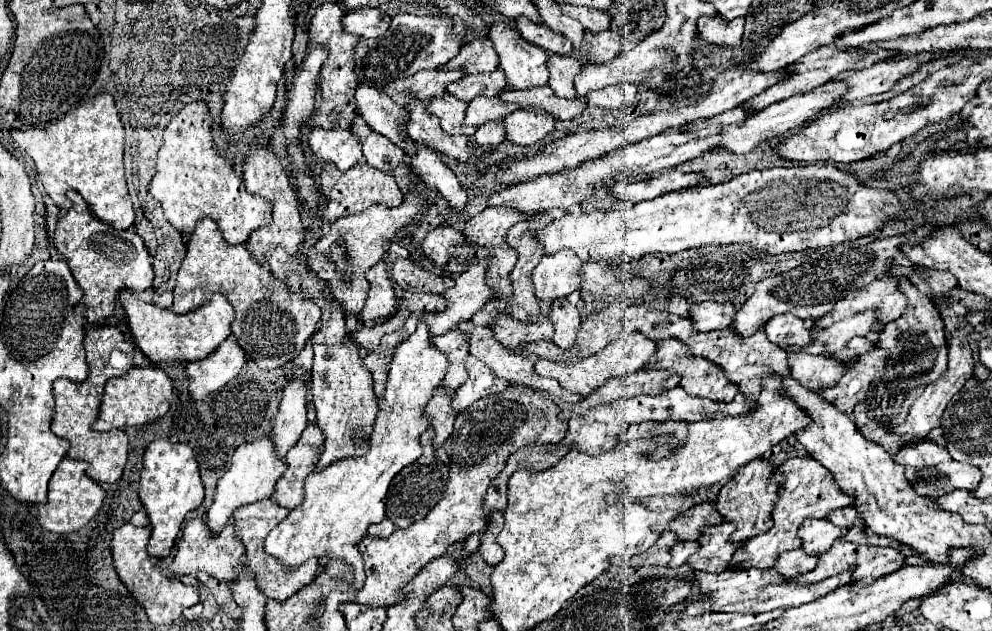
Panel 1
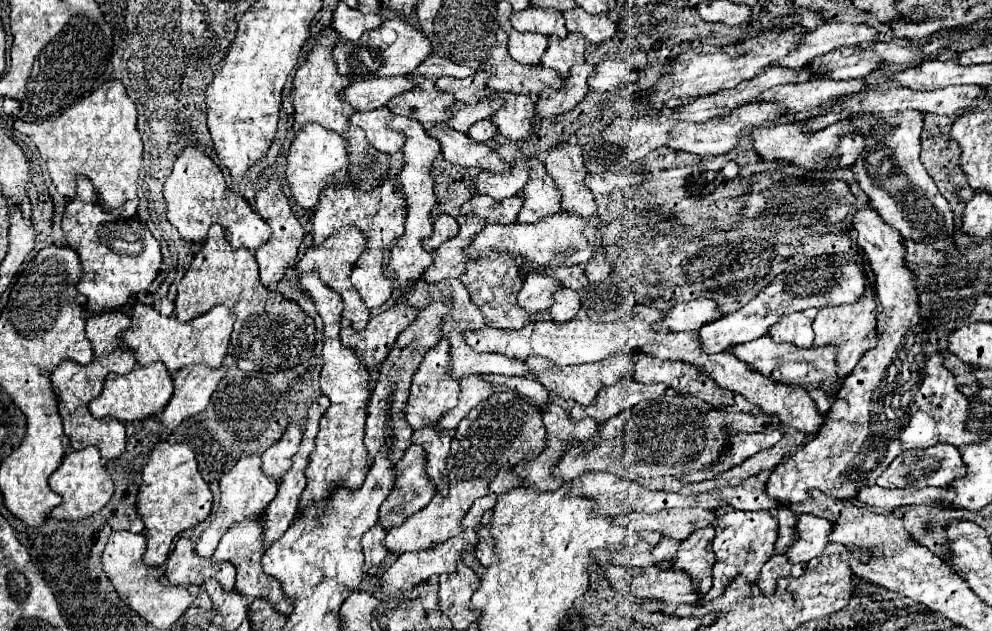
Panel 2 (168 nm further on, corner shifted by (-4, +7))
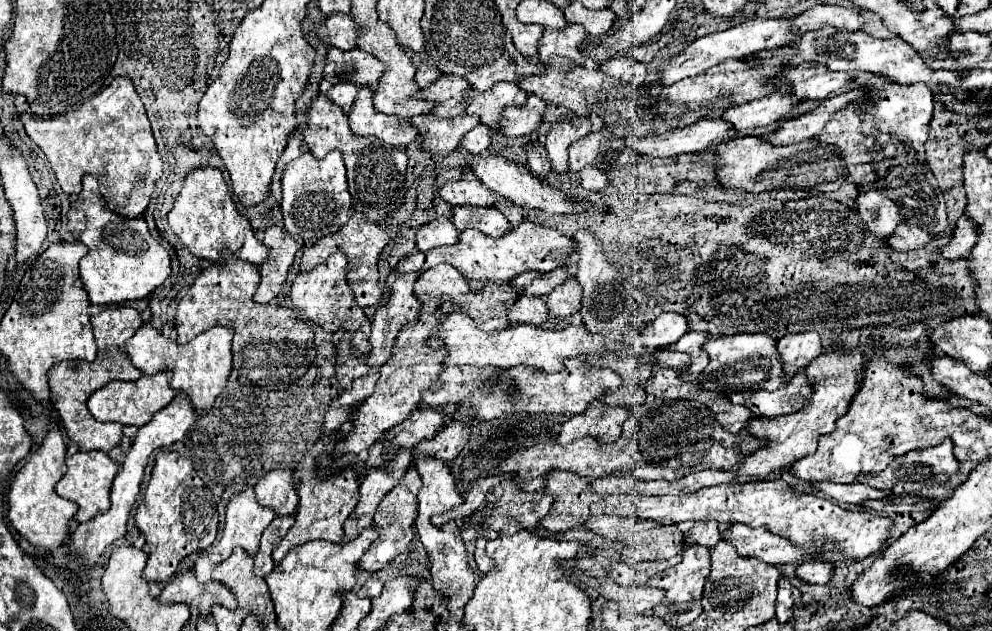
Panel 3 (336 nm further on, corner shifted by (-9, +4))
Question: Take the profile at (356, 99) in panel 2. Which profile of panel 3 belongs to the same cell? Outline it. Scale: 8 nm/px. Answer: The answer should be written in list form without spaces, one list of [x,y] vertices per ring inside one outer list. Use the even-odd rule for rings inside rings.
[[[337,83],[337,85],[333,85],[325,95],[327,95],[331,101],[335,101],[345,113],[349,113],[362,87],[362,85],[357,85],[356,83]]]

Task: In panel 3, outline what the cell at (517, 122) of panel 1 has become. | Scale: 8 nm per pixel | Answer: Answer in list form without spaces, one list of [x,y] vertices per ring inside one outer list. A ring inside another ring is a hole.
[[[497,83],[491,91],[485,93],[471,89],[471,95],[467,97],[467,113],[481,117],[481,123],[491,131],[499,131],[499,121],[509,105],[523,107],[527,103],[527,97],[521,97],[521,87],[517,87],[517,83]]]

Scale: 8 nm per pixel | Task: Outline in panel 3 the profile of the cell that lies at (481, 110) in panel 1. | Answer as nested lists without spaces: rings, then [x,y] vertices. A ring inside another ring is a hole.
[[[415,115],[409,119],[421,135],[421,145],[429,153],[451,153],[459,147],[461,139],[467,131],[477,127],[481,121],[475,115],[459,115],[459,117],[437,117],[437,115]]]

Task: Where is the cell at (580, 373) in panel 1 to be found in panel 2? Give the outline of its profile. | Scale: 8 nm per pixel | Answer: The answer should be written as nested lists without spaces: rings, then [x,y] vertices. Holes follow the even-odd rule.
[[[618,352],[618,354],[610,356],[610,358],[604,358],[600,362],[594,362],[594,364],[586,364],[586,366],[566,366],[566,368],[558,368],[556,364],[550,364],[550,360],[546,360],[542,356],[530,356],[530,358],[526,358],[526,366],[530,368],[530,376],[534,376],[542,386],[546,386],[550,394],[554,394],[554,396],[558,396],[562,400],[574,400],[574,402],[578,402],[574,408],[580,406],[580,416],[586,417],[588,414],[584,412],[584,408],[588,407],[583,406],[594,404],[598,390],[602,390],[604,386],[616,384],[632,362],[634,362],[634,358],[628,358],[622,352]]]

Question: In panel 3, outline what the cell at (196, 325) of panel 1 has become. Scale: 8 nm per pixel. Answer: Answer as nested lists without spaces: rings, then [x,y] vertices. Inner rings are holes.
[[[147,321],[125,343],[125,351],[131,357],[131,363],[141,373],[153,375],[159,371],[173,371],[173,379],[171,379],[173,389],[185,391],[191,397],[195,409],[199,413],[203,413],[213,407],[213,401],[225,389],[225,381],[233,369],[231,367],[231,339],[233,339],[233,329],[217,325],[217,327],[203,331],[195,339],[187,341],[185,345],[181,345],[181,343],[165,337],[161,333],[161,329],[153,327],[151,321]]]

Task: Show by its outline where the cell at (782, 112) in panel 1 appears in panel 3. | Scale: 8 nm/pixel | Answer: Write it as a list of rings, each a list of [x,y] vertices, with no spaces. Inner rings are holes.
[[[705,119],[689,127],[675,127],[665,131],[663,135],[645,135],[637,137],[627,133],[627,143],[635,147],[635,151],[653,157],[673,157],[681,153],[701,153],[713,147],[713,139],[727,137],[731,131],[731,123],[725,119]]]

